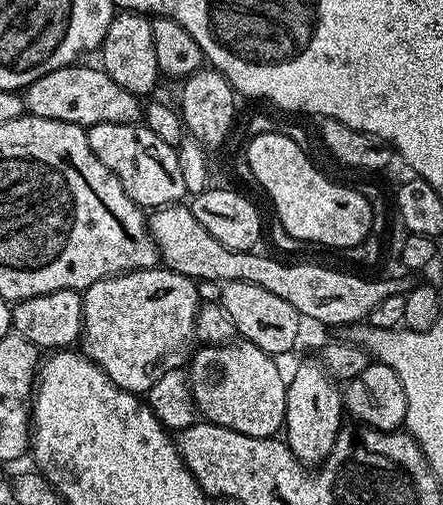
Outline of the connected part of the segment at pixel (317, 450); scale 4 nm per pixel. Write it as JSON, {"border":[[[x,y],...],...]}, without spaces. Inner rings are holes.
{"border":[[[320,364],[301,365],[285,386],[283,440],[306,467],[316,467],[327,459],[343,428],[343,393],[338,382]]]}

